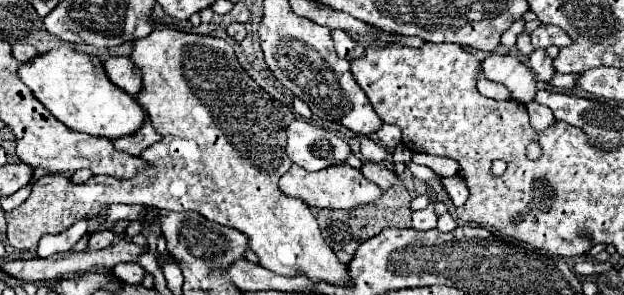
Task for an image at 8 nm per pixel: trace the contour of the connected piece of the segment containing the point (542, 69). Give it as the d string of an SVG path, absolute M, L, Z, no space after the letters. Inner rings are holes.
M536 49L530 57L528 57L528 65L532 69L532 73L536 75L538 81L550 83L550 79L554 77L554 67L552 67L552 59L546 55L544 49Z

